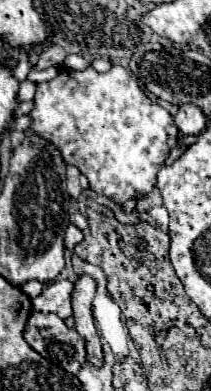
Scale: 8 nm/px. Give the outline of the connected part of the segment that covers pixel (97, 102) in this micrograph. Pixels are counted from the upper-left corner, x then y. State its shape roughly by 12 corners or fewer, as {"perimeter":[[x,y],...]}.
{"perimeter":[[123,66],[61,68],[31,130],[97,194],[145,198],[179,136]]}

